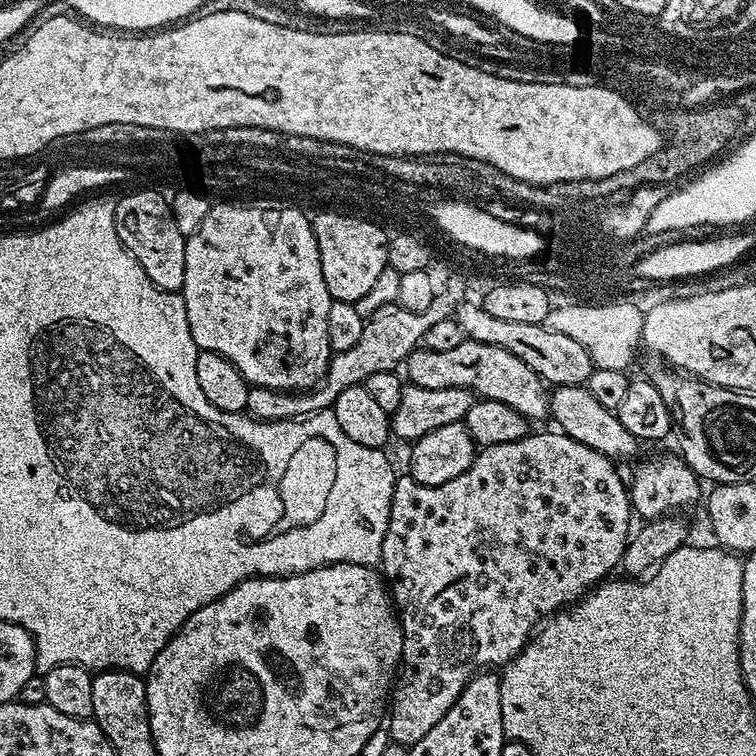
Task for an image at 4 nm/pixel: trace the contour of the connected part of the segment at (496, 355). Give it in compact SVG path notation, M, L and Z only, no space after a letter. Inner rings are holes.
M467 338L462 342L462 346L454 346L454 350L430 350L421 346L409 354L402 368L406 373L408 384L417 384L426 390L468 388L477 397L485 400L497 400L518 410L520 416L532 422L542 419L544 415L547 417L550 412L550 392L544 381L540 379L540 375L534 370L530 370L530 366L526 366L526 362L522 362L522 358L510 354L510 350L502 350L502 346L490 346L486 342Z

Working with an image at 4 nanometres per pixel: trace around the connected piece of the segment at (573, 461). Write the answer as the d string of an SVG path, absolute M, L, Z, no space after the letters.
M533 431L514 442L502 442L498 446L480 448L467 472L458 474L458 478L450 478L450 482L442 486L420 484L408 474L401 475L397 479L379 563L387 587L390 589L394 607L400 617L404 635L402 667L390 692L390 711L386 716L386 727L391 743L411 746L426 738L426 734L430 734L430 730L438 726L438 722L442 722L446 710L454 706L458 694L462 694L462 690L470 683L478 669L496 670L509 664L527 646L542 618L547 618L575 604L597 584L609 579L615 573L612 572L615 568L617 571L621 567L624 551L630 539L630 529L633 527L632 520L634 521L630 488L625 477L623 480L619 470L612 465L615 463L609 457L598 454L598 450L590 450L590 446L582 446L582 442L570 438L564 432L551 431Z

